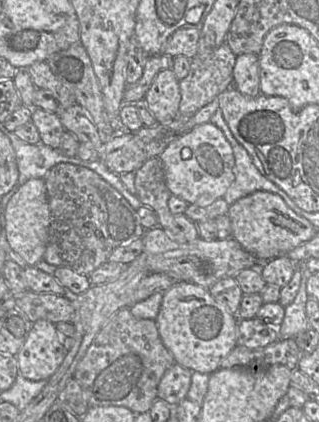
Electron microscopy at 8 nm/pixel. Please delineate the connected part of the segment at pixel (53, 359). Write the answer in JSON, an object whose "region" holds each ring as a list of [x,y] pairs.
{"region":[[[37,320],[16,354],[19,374],[31,381],[48,380],[62,364],[67,352],[55,324]]]}

